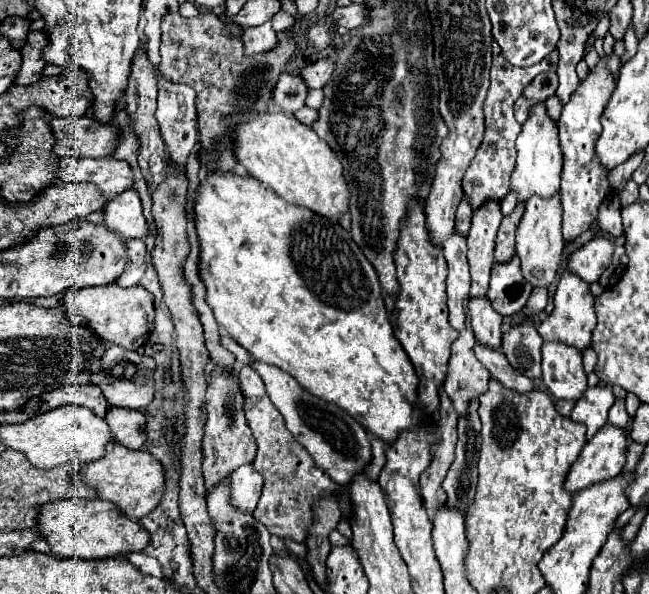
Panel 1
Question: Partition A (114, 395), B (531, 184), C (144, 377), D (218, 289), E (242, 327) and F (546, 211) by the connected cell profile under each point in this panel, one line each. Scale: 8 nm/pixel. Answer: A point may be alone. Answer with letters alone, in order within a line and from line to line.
A C
B
D E
F

